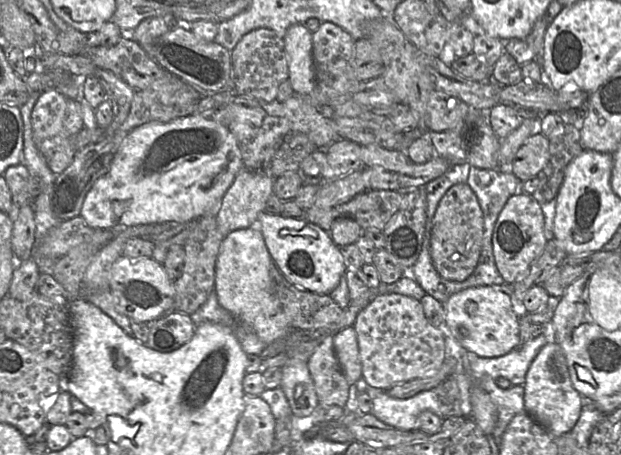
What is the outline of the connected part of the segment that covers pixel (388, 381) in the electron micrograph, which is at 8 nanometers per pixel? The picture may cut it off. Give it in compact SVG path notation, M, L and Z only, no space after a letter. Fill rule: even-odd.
M389 293L377 296L353 325L359 346L362 378L383 390L435 374L447 357L442 331L426 319L420 301Z

